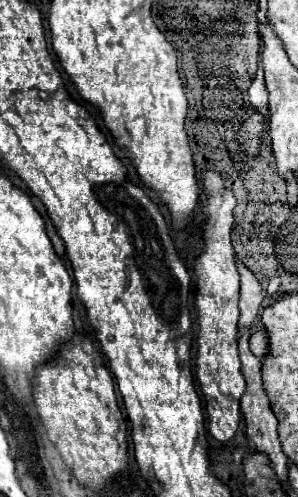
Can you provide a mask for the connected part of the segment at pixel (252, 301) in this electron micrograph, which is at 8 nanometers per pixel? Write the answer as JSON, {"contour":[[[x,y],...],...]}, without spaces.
{"contour":[[[238,262],[238,272],[242,280],[242,292],[240,292],[240,324],[250,326],[254,316],[258,314],[260,302],[262,302],[262,288],[260,282],[252,276],[252,272]]]}

